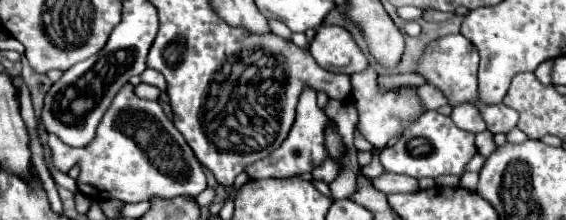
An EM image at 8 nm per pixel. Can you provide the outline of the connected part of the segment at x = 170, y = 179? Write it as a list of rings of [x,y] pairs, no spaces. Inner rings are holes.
[[[124,84],[118,90],[88,146],[72,148],[54,134],[48,134],[48,142],[54,150],[56,168],[68,172],[76,164],[80,168],[78,190],[98,202],[118,198],[132,204],[152,198],[198,196],[206,188],[202,166],[190,146],[186,148],[182,134],[168,120],[162,106],[138,98],[132,84]]]

